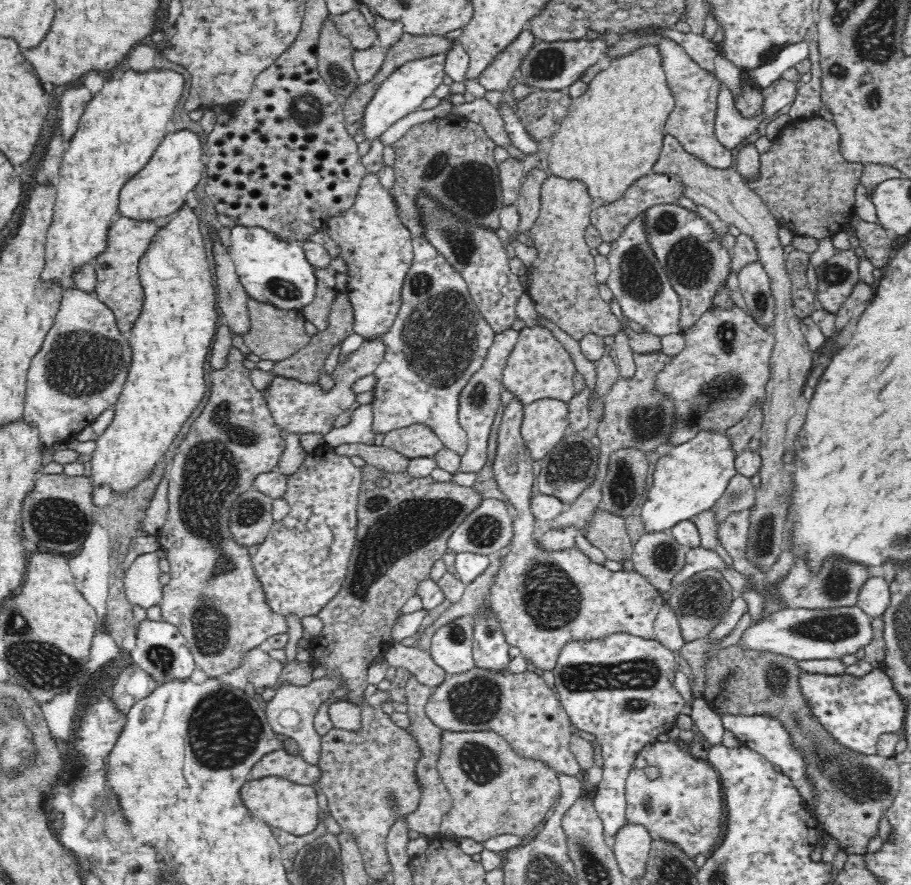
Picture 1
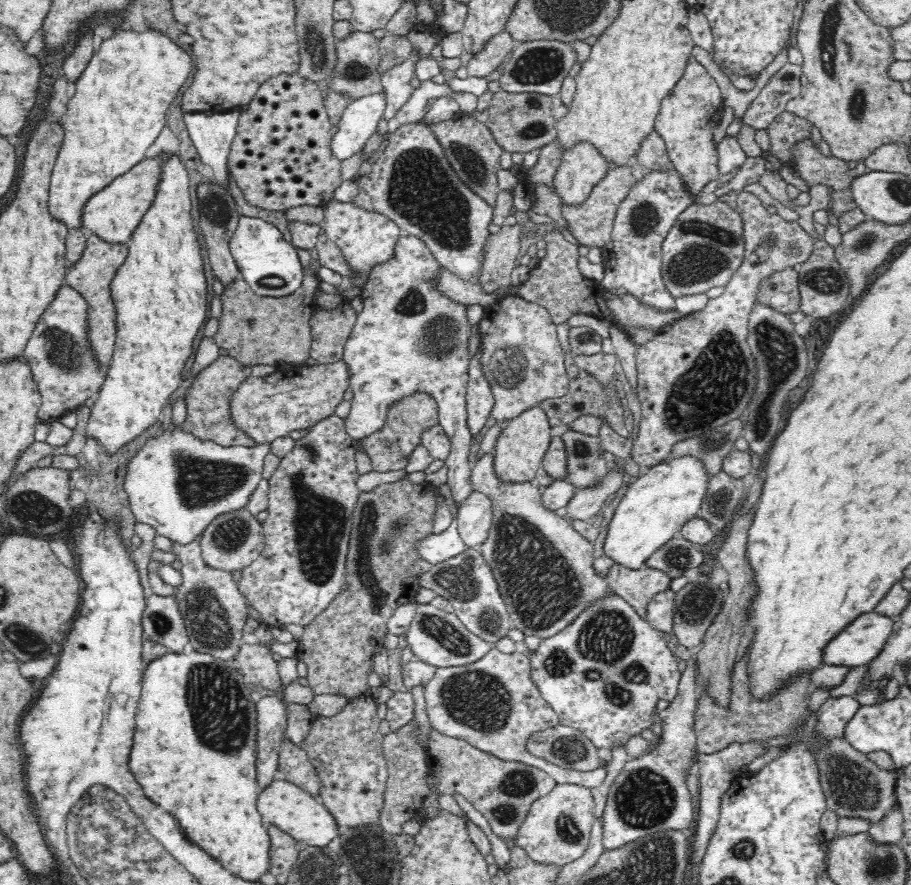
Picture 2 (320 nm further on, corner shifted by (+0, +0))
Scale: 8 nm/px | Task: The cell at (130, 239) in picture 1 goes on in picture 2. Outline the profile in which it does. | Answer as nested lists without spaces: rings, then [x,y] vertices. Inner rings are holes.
[[[93,234],[87,238],[87,248],[74,266],[68,266],[66,284],[74,290],[80,291],[84,299],[88,301],[89,326],[92,349],[96,351],[96,357],[103,366],[108,367],[114,348],[116,348],[116,332],[118,332],[117,311],[112,299],[112,280],[120,266],[126,262],[129,256],[129,246],[126,243],[110,243],[103,240],[100,235]]]

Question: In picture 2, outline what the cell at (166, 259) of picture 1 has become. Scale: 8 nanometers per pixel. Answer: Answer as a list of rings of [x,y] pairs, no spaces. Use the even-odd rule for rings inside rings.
[[[172,153],[164,166],[156,201],[132,234],[128,242],[129,256],[112,280],[112,299],[116,304],[118,324],[116,352],[112,354],[106,370],[107,377],[96,396],[96,402],[90,408],[85,430],[87,440],[95,440],[110,457],[134,442],[148,428],[158,424],[158,416],[168,406],[170,396],[178,392],[178,388],[184,388],[181,384],[182,372],[194,354],[194,340],[206,323],[208,286],[205,283],[200,244],[194,230],[189,180],[178,155]]]

